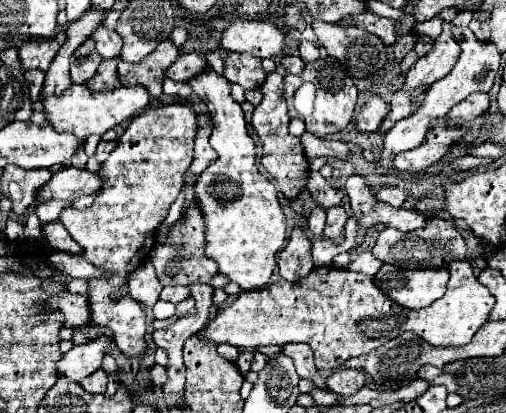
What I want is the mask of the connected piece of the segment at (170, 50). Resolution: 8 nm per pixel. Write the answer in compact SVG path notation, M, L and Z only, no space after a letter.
M165 39L165 43L161 43L161 47L157 47L157 51L153 51L153 55L147 55L141 63L125 63L121 61L117 65L119 71L119 81L123 85L135 85L141 83L143 87L147 87L151 97L159 97L163 91L163 77L169 65L173 65L179 57L179 47L175 43L171 43L169 39Z

